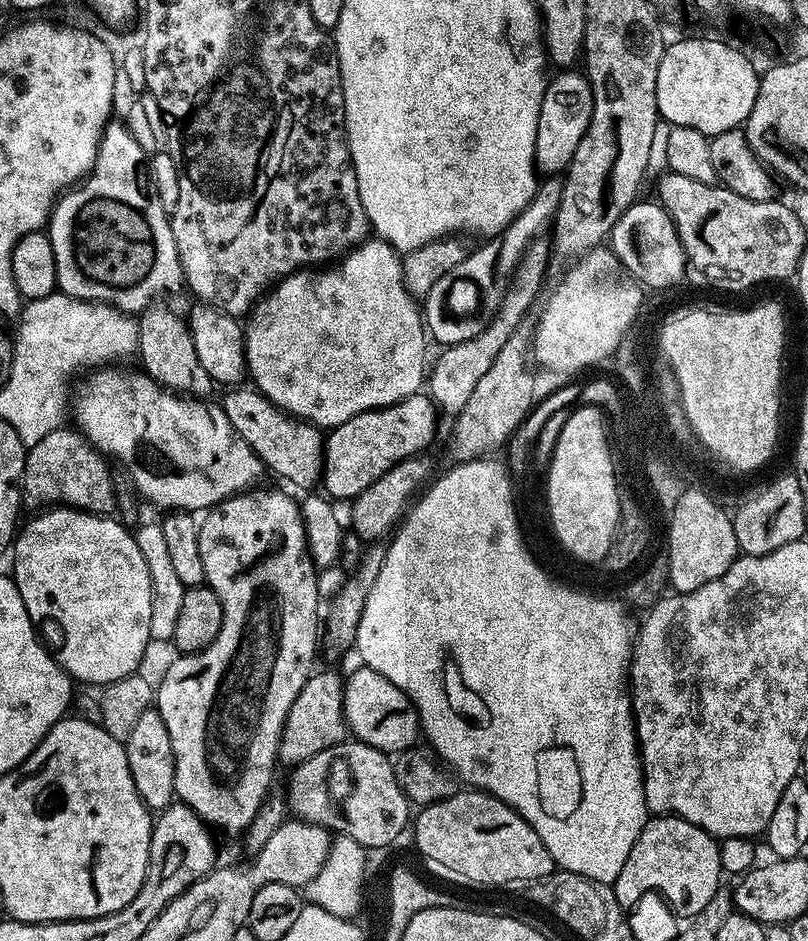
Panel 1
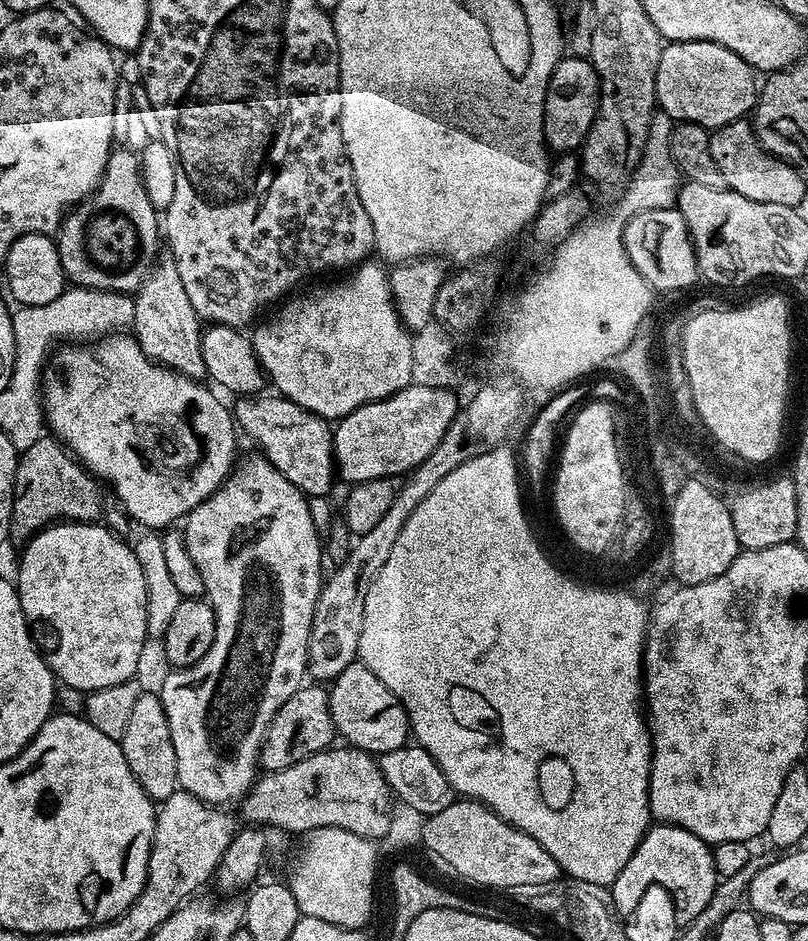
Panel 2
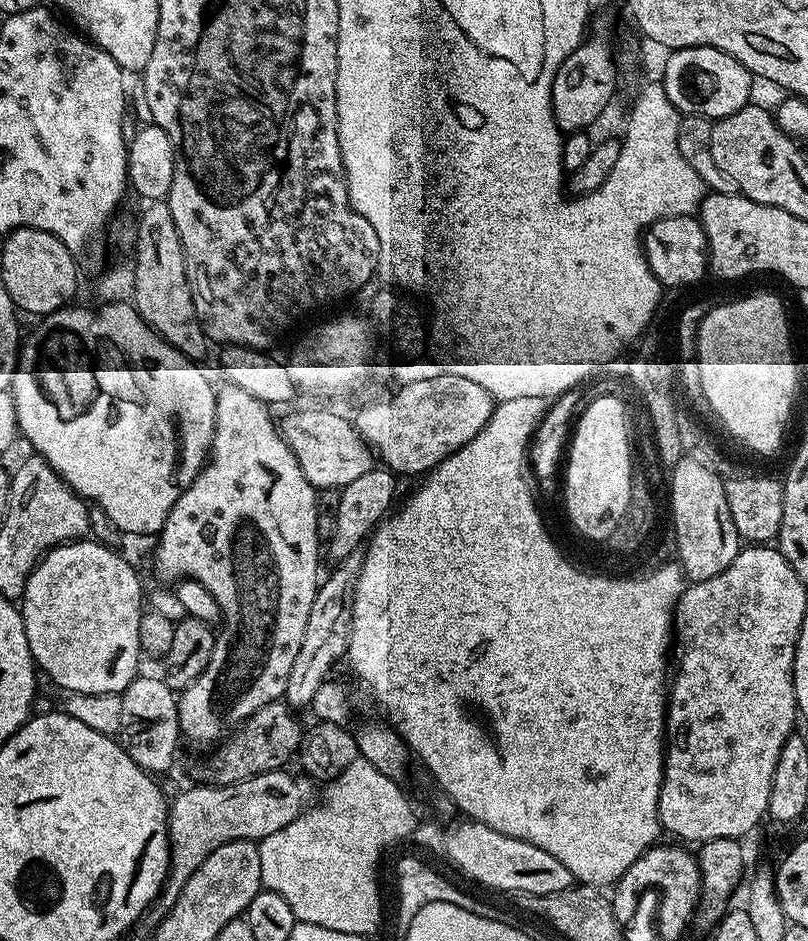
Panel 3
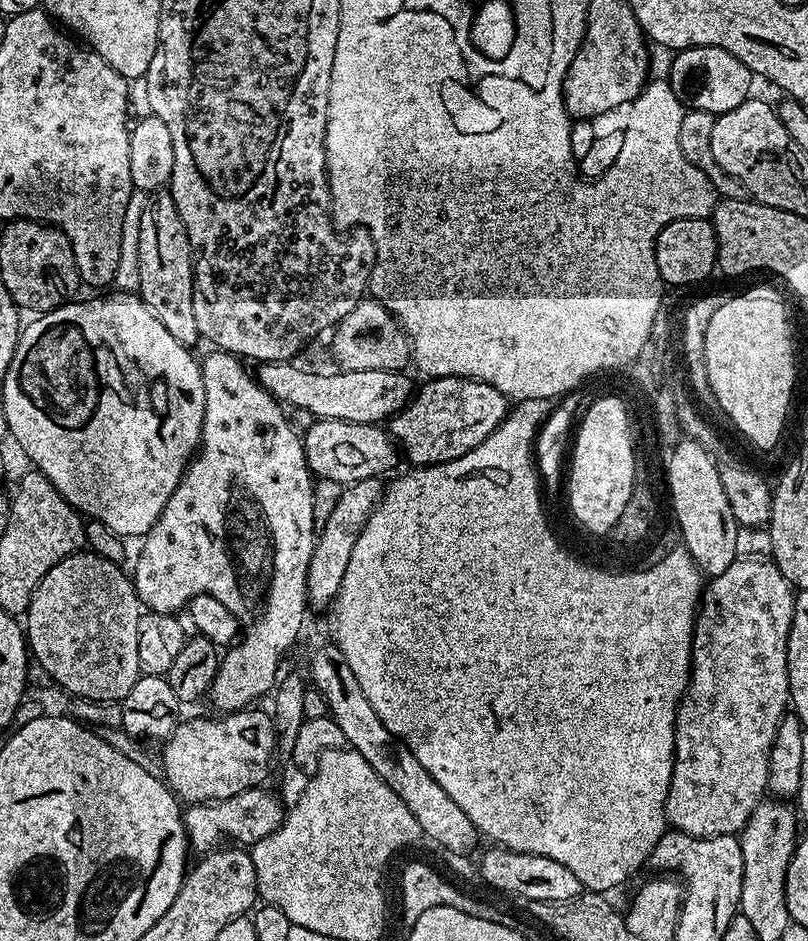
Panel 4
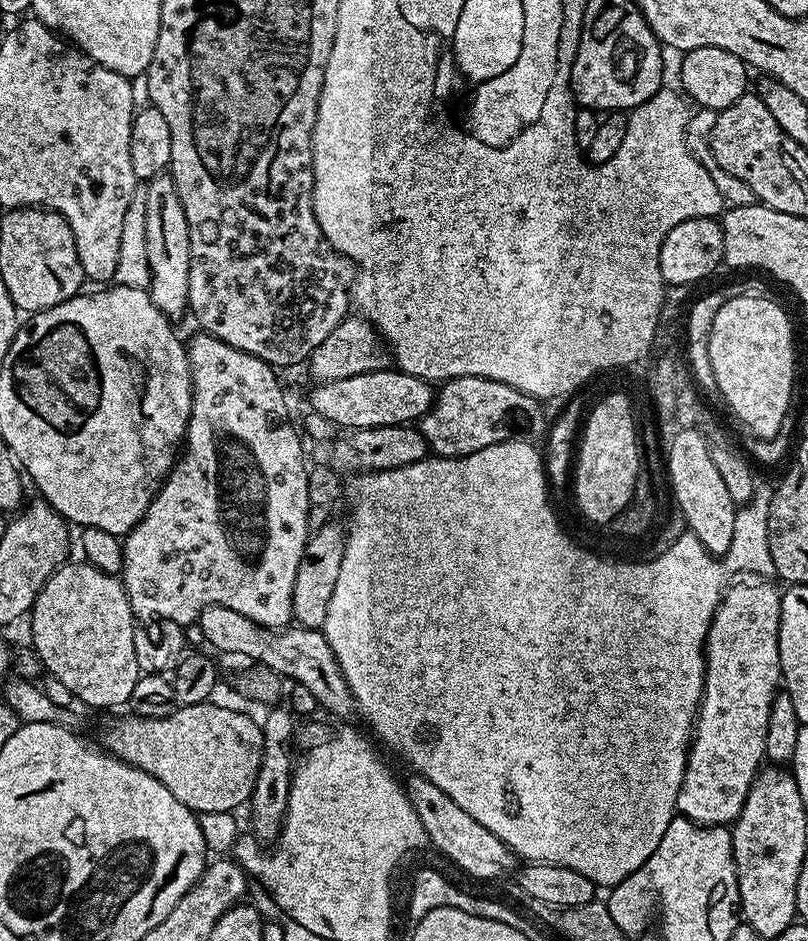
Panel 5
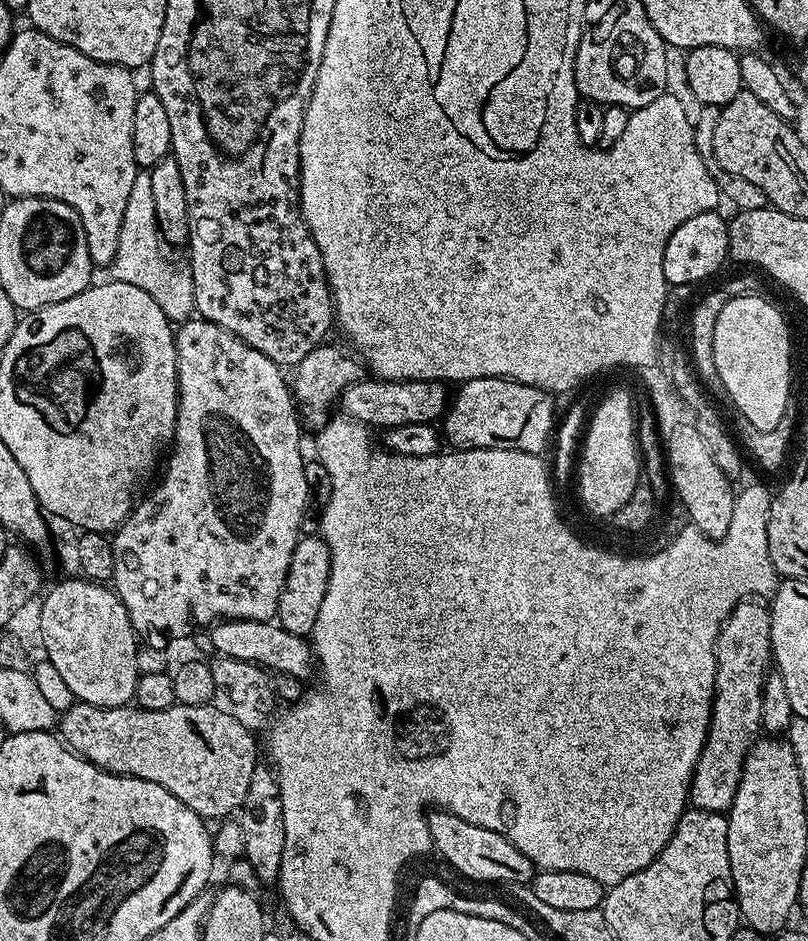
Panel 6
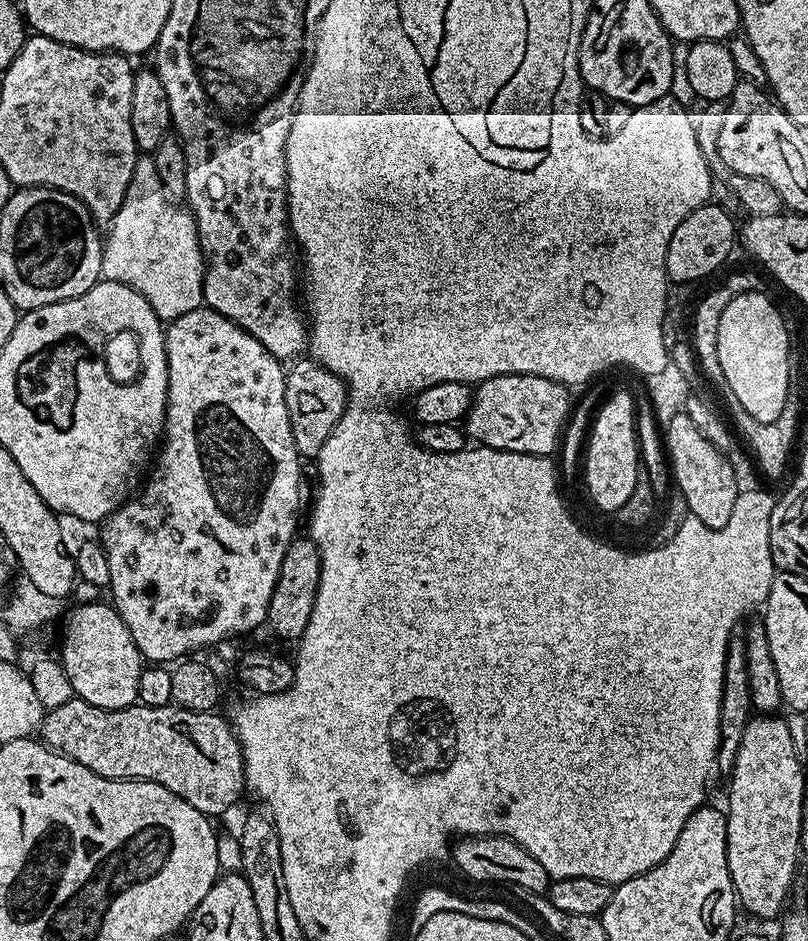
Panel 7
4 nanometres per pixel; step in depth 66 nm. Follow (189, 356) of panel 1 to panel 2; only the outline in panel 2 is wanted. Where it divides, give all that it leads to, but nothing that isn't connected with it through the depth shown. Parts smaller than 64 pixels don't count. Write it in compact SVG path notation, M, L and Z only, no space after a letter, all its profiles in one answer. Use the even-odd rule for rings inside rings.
M170 258L157 259L134 299L136 305L130 328L147 356L180 376L203 381L208 371L202 359L202 321L194 306L190 306L190 297L186 295L186 286L182 286L182 278L178 278L176 263Z

